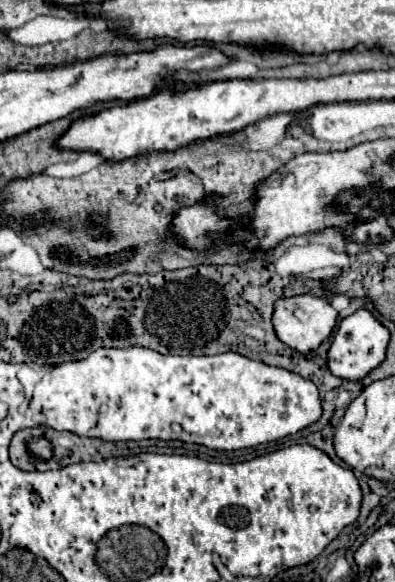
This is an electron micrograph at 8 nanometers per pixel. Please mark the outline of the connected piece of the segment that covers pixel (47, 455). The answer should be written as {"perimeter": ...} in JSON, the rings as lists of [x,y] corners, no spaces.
{"perimeter":[[[32,437],[26,441],[26,449],[34,455],[36,461],[52,459],[52,443],[46,437]]]}

